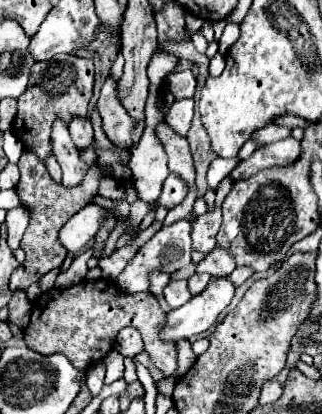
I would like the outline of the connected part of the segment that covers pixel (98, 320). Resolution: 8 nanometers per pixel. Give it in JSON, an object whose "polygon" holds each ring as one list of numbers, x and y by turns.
{"polygon":[[99,279,95,283,81,283,69,289,51,289,43,293,33,305,31,323,25,329,25,335,27,345,33,351,47,355,63,353,73,365,85,363,85,367,77,369,87,369,91,361,113,349,117,329,133,325,145,337,145,351,151,355,155,367,159,367,165,377,171,377,177,371,177,349,173,343,163,343,157,337,157,329,163,319,165,311,151,293,121,293,113,283]]}

